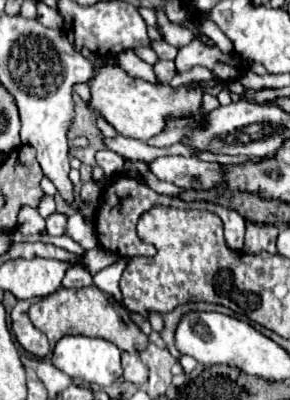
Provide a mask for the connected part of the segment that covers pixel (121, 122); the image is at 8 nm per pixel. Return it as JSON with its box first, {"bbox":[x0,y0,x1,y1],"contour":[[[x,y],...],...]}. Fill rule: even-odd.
{"bbox":[89,66,205,140],"contour":[[[101,66],[95,78],[89,80],[91,86],[91,108],[103,114],[103,118],[121,134],[137,140],[149,140],[165,130],[169,118],[193,118],[193,126],[205,124],[205,112],[201,110],[203,90],[199,84],[185,84],[171,88],[169,84],[153,84],[139,78],[131,78],[117,66]]]}

